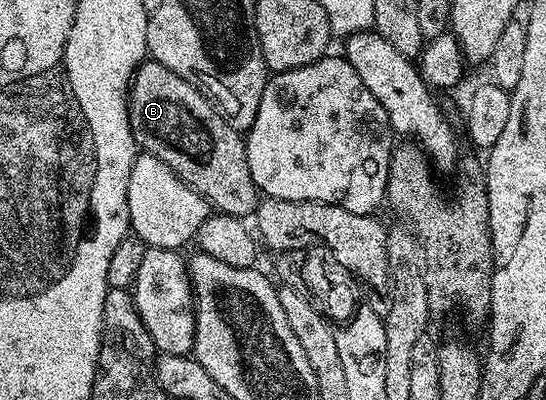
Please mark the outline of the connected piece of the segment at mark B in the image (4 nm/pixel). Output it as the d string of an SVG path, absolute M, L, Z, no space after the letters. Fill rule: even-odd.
M141 62L128 87L128 123L137 147L143 153L158 156L158 160L166 163L186 185L197 190L208 201L209 207L222 214L233 214L236 218L247 219L255 215L262 195L250 176L250 164L246 160L245 139L241 131L226 124L226 120L222 120L220 113L207 102L202 92L182 80L182 76L178 76L161 62Z

